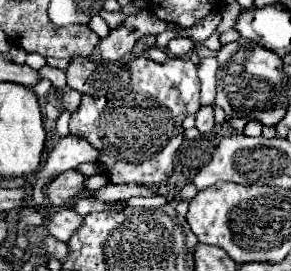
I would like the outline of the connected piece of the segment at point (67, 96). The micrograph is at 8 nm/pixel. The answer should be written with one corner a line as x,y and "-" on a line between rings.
63,89
63,95
61,95
61,109
63,111
73,115
79,109
79,103
81,103
81,93
73,91
73,89

